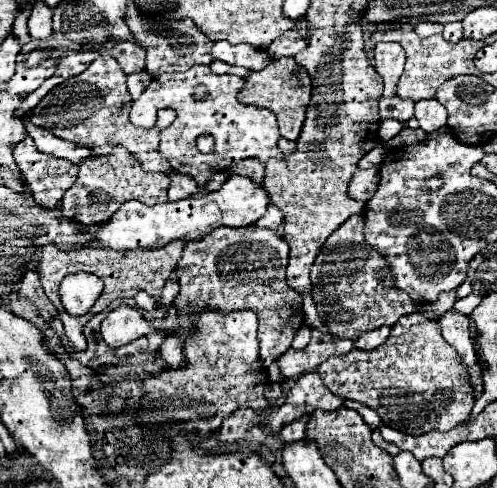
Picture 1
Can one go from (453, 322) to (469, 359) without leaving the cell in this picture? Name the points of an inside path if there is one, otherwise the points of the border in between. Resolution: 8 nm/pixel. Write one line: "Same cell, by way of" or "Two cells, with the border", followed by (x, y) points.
Same cell, by way of (453, 331), (469, 357)

